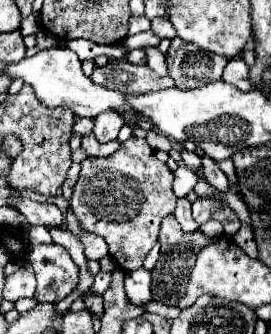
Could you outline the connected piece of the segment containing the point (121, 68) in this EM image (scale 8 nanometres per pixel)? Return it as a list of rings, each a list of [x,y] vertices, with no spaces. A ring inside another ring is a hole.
[[[127,58],[113,60],[105,66],[95,66],[91,80],[99,86],[119,92],[151,92],[175,86],[169,76],[157,76],[147,64],[131,64]]]

